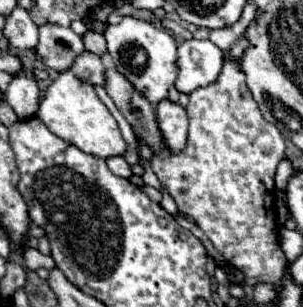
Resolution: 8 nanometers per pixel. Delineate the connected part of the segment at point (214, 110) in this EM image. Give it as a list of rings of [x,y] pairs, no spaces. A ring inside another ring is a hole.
[[[240,37],[228,51],[232,61],[224,63],[218,79],[212,85],[194,91],[196,111],[188,111],[188,147],[178,155],[166,151],[154,105],[148,103],[148,99],[142,99],[124,75],[108,69],[106,93],[134,127],[134,133],[156,151],[152,169],[162,187],[170,191],[178,211],[194,219],[218,253],[244,273],[246,283],[256,285],[266,281],[280,291],[286,257],[278,243],[272,193],[276,165],[284,159],[284,139],[258,111],[258,105],[246,87],[246,77],[234,63],[234,59],[242,55],[242,47],[246,47],[244,37]]]

